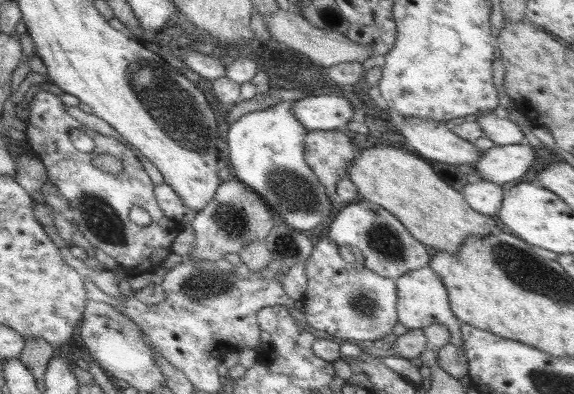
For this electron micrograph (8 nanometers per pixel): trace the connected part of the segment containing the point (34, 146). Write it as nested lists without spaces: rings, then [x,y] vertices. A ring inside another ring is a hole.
[[[40,91],[34,96],[29,104],[30,117],[23,131],[24,142],[30,147],[30,153],[43,162],[47,176],[54,182],[60,198],[69,203],[69,208],[74,212],[73,220],[86,240],[112,256],[118,264],[135,272],[144,273],[152,266],[158,266],[172,252],[171,244],[184,227],[162,212],[155,199],[155,185],[132,150],[119,140],[84,128],[66,112],[65,107],[56,94]],[[74,128],[85,131],[94,140],[91,152],[83,153],[72,145],[70,130]],[[98,155],[114,156],[120,160],[123,169],[117,174],[102,172],[93,165],[93,158]],[[132,206],[144,208],[152,222],[148,226],[138,226],[130,221],[128,212]]]

